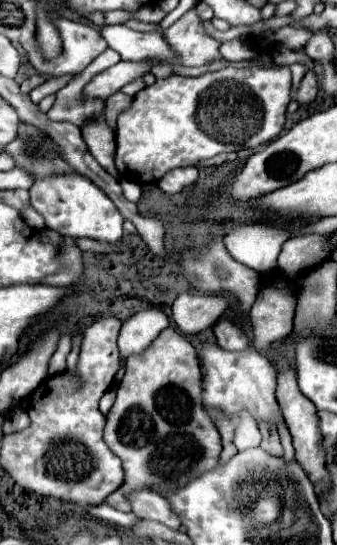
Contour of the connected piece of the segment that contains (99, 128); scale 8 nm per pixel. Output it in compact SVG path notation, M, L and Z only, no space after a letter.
M98 117L96 121L90 121L86 129L82 129L82 137L86 141L88 150L98 163L113 177L120 178L115 163L115 141L112 129L106 125L104 117Z

